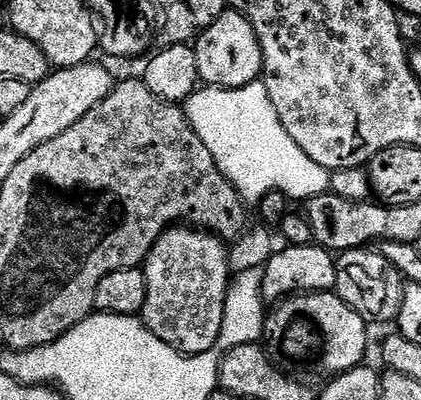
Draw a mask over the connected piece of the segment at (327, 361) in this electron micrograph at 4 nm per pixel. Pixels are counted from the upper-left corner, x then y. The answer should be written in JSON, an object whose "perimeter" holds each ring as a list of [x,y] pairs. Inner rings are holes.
{"perimeter":[[[334,292],[284,298],[265,322],[265,349],[271,363],[300,380],[330,380],[360,365],[367,354],[369,323]]]}

